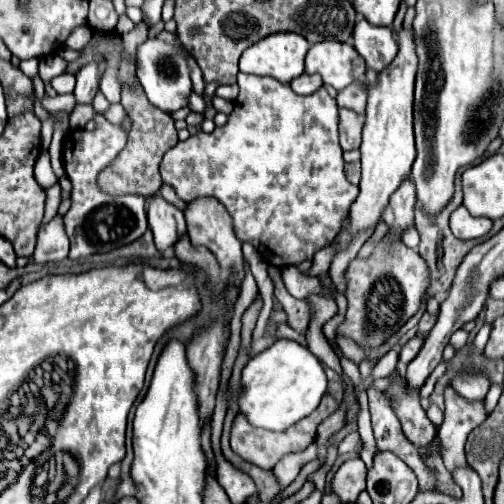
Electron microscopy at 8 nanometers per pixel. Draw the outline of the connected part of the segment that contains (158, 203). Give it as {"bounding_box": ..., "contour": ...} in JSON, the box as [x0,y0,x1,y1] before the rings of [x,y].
{"bounding_box":[148,194,186,252],"contour":[[[160,194],[148,198],[148,224],[154,232],[154,242],[160,252],[164,252],[168,246],[174,246],[174,242],[186,234],[182,210],[166,202]]]}

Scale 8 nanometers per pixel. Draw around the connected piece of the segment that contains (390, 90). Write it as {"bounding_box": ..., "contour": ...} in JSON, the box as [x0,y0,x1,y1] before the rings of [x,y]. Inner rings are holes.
{"bounding_box":[338,28,418,250],"contour":[[[402,28],[396,36],[398,54],[388,68],[378,72],[376,84],[368,90],[368,108],[366,122],[362,130],[362,180],[360,194],[356,202],[350,206],[350,232],[338,234],[340,250],[348,246],[348,242],[368,226],[374,226],[382,220],[382,210],[388,204],[390,194],[400,186],[404,176],[410,174],[412,162],[416,158],[414,146],[414,130],[412,130],[412,104],[414,104],[414,78],[418,70],[418,56],[414,48],[414,32]]]}

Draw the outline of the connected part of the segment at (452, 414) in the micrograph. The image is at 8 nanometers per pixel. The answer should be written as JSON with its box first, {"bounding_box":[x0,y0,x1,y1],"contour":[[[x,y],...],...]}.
{"bounding_box":[438,384,488,472],"contour":[[[450,384],[444,390],[444,404],[446,404],[446,418],[444,424],[438,428],[438,438],[442,442],[442,458],[448,472],[454,472],[460,466],[468,466],[464,456],[464,444],[468,434],[480,426],[488,412],[484,408],[484,400],[466,400],[462,398]]]}

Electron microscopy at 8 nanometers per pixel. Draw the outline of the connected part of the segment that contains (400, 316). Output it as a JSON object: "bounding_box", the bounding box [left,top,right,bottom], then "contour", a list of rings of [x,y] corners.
{"bounding_box":[336,234,430,350],"contour":[[[386,234],[374,244],[374,252],[366,258],[354,258],[346,272],[346,300],[348,300],[348,310],[344,322],[336,328],[336,336],[346,336],[354,340],[360,348],[364,350],[376,350],[380,348],[392,334],[398,332],[400,326],[408,322],[416,314],[416,310],[422,306],[424,296],[428,292],[430,284],[430,272],[422,256],[404,246],[402,242],[392,248],[392,252],[384,252],[388,246],[388,240],[394,240],[396,236]]]}

